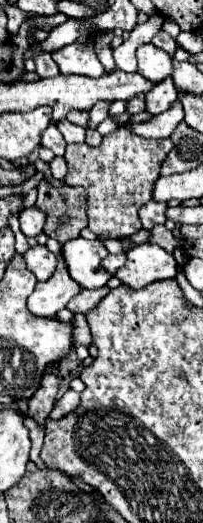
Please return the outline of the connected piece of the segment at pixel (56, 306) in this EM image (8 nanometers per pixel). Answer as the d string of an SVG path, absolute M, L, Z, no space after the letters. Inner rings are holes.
M48 238L46 246L58 259L55 275L49 277L45 283L35 285L35 291L27 299L27 307L33 315L55 317L55 313L81 291L81 287L69 277L62 257L62 245L56 239Z

